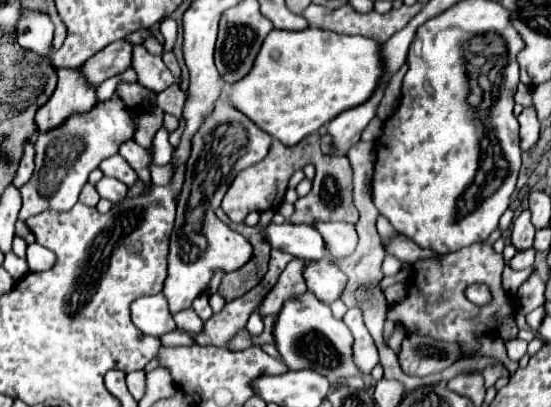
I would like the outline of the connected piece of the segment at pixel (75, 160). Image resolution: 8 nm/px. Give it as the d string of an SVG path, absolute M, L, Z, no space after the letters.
M115 92L111 100L99 102L89 112L73 114L59 128L41 132L35 142L35 174L29 184L19 190L23 198L19 220L25 222L29 216L43 210L69 210L77 202L89 174L99 166L103 158L117 154L119 146L135 136L135 130L137 126L131 116L131 108Z

